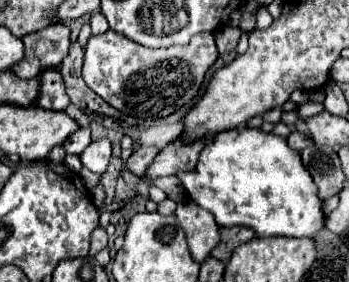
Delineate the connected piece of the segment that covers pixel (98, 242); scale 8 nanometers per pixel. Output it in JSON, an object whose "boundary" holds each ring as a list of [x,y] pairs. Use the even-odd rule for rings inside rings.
{"boundary":[[[99,224],[93,231],[90,241],[89,256],[95,256],[99,250],[106,248],[108,245],[108,234]]]}

